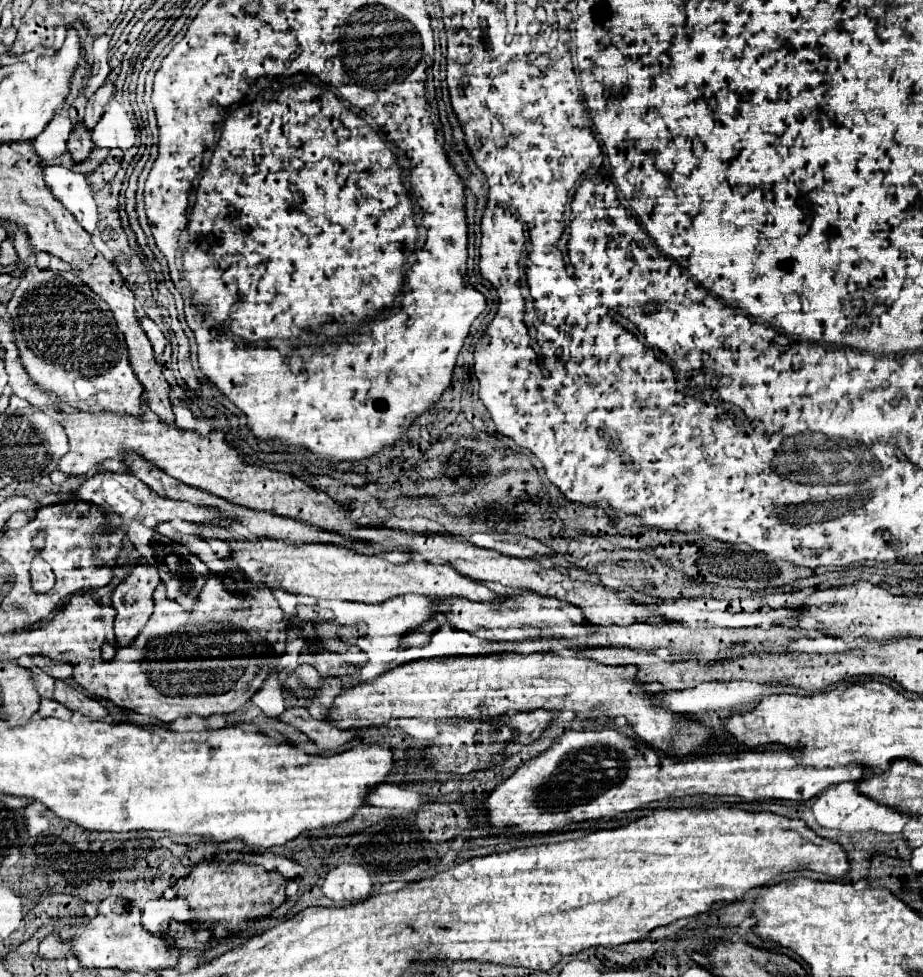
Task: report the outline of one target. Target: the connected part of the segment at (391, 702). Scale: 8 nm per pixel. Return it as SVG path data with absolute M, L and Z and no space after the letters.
M552 651L531 655L490 655L464 657L456 661L410 661L380 677L344 689L328 709L326 719L338 729L366 729L386 725L390 719L416 717L432 719L478 719L500 717L518 711L574 711L590 719L624 715L640 739L658 751L672 755L690 755L710 741L710 731L684 715L654 707L650 695L636 683L634 665L610 667L584 657L562 657Z

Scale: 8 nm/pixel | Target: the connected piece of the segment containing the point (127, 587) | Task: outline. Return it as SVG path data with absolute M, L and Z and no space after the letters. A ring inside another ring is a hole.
M137 565L118 585L112 595L116 609L116 639L120 645L130 643L152 615L152 593L160 585L160 575L154 565Z

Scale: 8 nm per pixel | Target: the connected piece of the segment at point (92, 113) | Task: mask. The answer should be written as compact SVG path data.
M106 79L106 83L96 91L94 97L88 99L88 105L86 105L86 115L84 115L84 125L86 129L94 129L96 123L100 121L102 113L104 113L104 107L108 103L108 99L112 97L112 91L114 91L114 85L110 79Z

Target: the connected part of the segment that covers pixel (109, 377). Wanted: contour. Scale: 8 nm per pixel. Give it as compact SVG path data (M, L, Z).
M18 255L22 265L28 265L28 271L20 277L20 287L16 289L12 301L8 303L8 313L14 323L14 339L22 357L22 363L34 383L50 393L68 407L90 411L90 413L114 413L114 415L132 415L142 417L142 385L136 379L130 361L124 335L116 327L114 315L108 305L94 295L84 283L72 283L62 273L40 271L34 261L36 257Z

